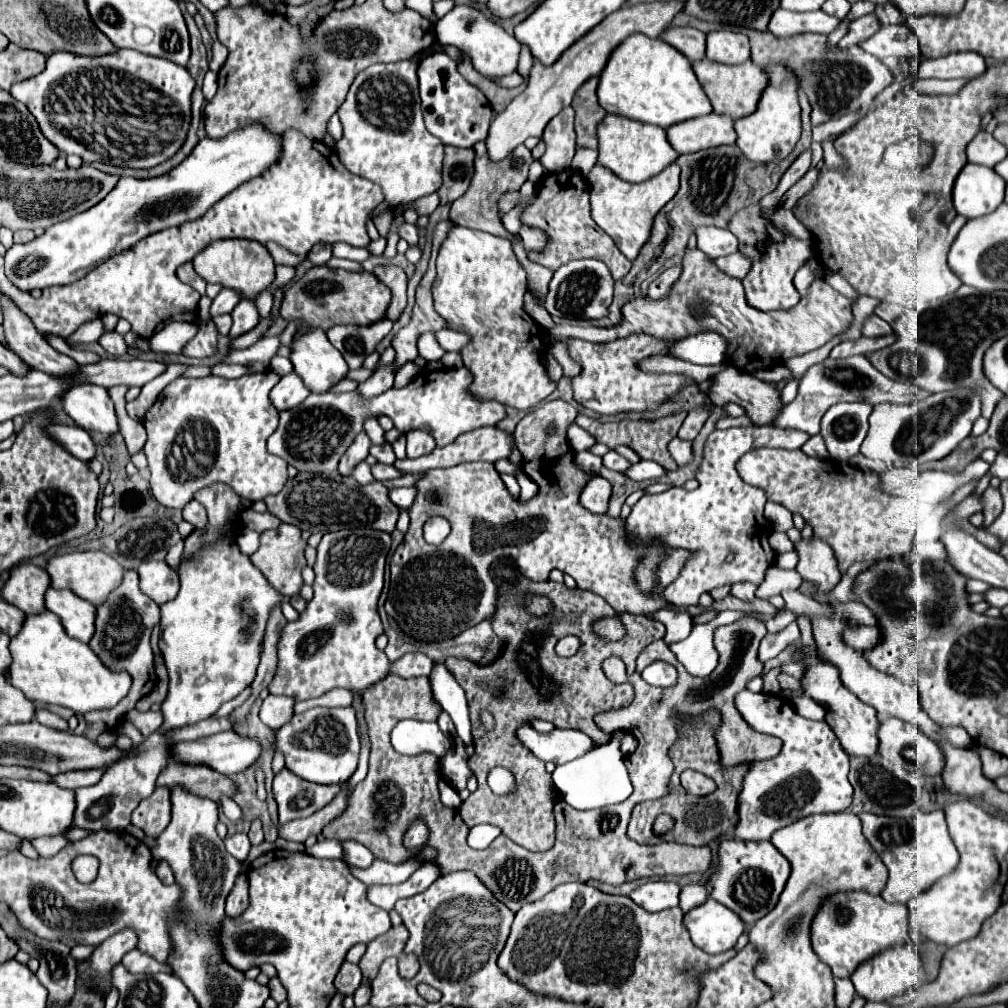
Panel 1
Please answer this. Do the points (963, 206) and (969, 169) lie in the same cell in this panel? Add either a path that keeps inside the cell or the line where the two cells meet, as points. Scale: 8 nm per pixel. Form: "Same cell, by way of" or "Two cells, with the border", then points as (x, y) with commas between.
Same cell, by way of (967, 205)

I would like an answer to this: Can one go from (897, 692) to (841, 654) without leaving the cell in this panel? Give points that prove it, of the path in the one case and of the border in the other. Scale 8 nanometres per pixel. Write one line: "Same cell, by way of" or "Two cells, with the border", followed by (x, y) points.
Same cell, by way of (867, 684)

